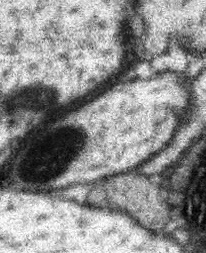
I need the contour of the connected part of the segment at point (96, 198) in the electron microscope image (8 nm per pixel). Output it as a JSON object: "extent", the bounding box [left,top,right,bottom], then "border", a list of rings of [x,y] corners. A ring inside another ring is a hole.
{"extent":[87,174,169,233],"border":[[[117,174],[112,180],[105,179],[91,186],[87,195],[87,203],[93,207],[107,207],[108,210],[125,212],[133,217],[141,227],[151,233],[159,233],[169,219],[169,204],[165,199],[165,191],[149,181],[149,176],[141,174]]]}

